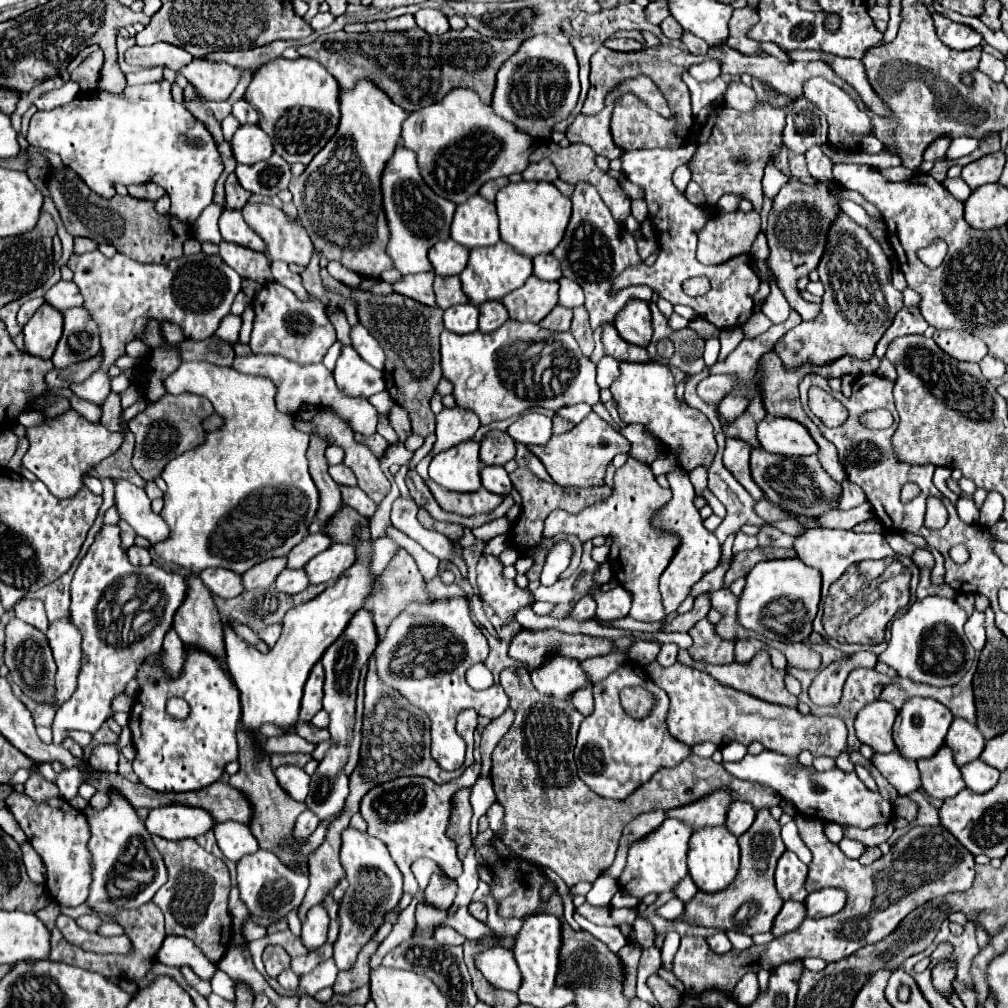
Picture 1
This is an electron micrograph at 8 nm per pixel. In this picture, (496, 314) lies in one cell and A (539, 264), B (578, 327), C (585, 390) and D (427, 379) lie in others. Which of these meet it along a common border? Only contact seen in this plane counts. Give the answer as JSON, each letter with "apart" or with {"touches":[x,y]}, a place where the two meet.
{"A":"apart","B":"apart","C":{"touches":[494,330]},"D":"apart"}

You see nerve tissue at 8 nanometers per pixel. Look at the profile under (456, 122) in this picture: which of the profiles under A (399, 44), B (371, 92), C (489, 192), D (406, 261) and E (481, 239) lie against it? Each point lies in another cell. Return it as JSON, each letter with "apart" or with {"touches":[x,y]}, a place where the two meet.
{"A":{"touches":[452,90]},"B":{"touches":[401,127]},"C":{"touches":[490,180]},"D":{"touches":[422,176]},"E":{"touches":[466,198]}}

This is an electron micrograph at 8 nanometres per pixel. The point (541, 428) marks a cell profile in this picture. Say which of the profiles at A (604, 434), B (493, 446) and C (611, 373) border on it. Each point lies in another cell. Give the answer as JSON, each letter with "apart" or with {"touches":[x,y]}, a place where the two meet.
{"A":{"touches":[541,444]},"B":{"touches":[511,437]},"C":"apart"}

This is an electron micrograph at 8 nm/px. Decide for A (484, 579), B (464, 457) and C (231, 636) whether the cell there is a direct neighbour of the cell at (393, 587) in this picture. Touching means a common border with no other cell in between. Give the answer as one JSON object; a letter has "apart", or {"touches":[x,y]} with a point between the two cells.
{"A":"apart","B":"apart","C":{"touches":[368,598]}}

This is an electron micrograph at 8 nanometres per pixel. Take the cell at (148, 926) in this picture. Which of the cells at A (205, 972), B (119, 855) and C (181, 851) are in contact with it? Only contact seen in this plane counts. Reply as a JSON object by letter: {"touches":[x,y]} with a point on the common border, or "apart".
{"A":{"touches":[160,947]},"B":{"touches":[130,908]},"C":{"touches":[162,915]}}

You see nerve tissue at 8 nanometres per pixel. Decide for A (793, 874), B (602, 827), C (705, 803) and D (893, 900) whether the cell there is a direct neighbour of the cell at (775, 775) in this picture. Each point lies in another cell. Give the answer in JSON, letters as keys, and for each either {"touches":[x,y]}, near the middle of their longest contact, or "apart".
{"A":"apart","B":{"touches":[751,782]},"C":"apart","D":{"touches":[812,817]}}

